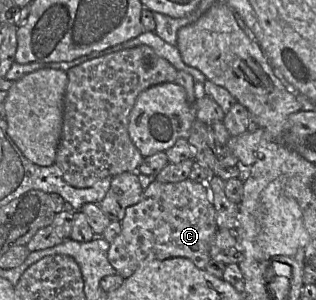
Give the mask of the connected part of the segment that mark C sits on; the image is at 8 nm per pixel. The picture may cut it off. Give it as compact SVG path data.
M189 178L174 183L155 179L144 189L140 201L126 209L121 231L110 243L108 260L124 279L145 259L184 257L204 270L211 260L210 247L217 231L216 212L206 183Z

